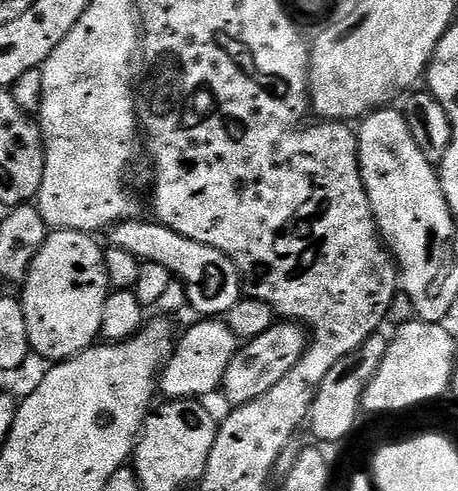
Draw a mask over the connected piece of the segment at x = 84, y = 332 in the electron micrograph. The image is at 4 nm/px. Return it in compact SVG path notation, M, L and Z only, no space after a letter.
M52 230L41 245L37 257L27 270L27 277L21 284L21 302L25 309L25 325L29 325L29 345L32 352L47 361L71 359L87 347L96 346L100 338L101 313L105 301L112 290L109 277L105 273L104 248L99 247L98 238L85 231Z

